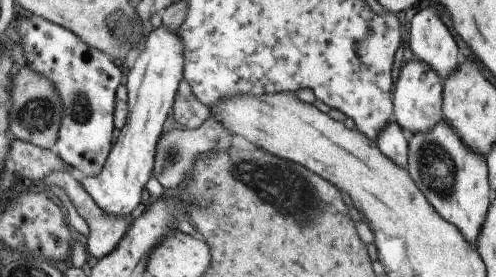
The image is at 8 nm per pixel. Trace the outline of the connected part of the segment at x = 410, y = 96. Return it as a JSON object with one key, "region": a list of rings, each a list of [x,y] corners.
{"region":[[[413,56],[411,60],[403,64],[392,90],[392,120],[406,135],[423,133],[442,119],[441,83],[442,80],[438,78],[435,70],[429,69],[424,61]]]}

